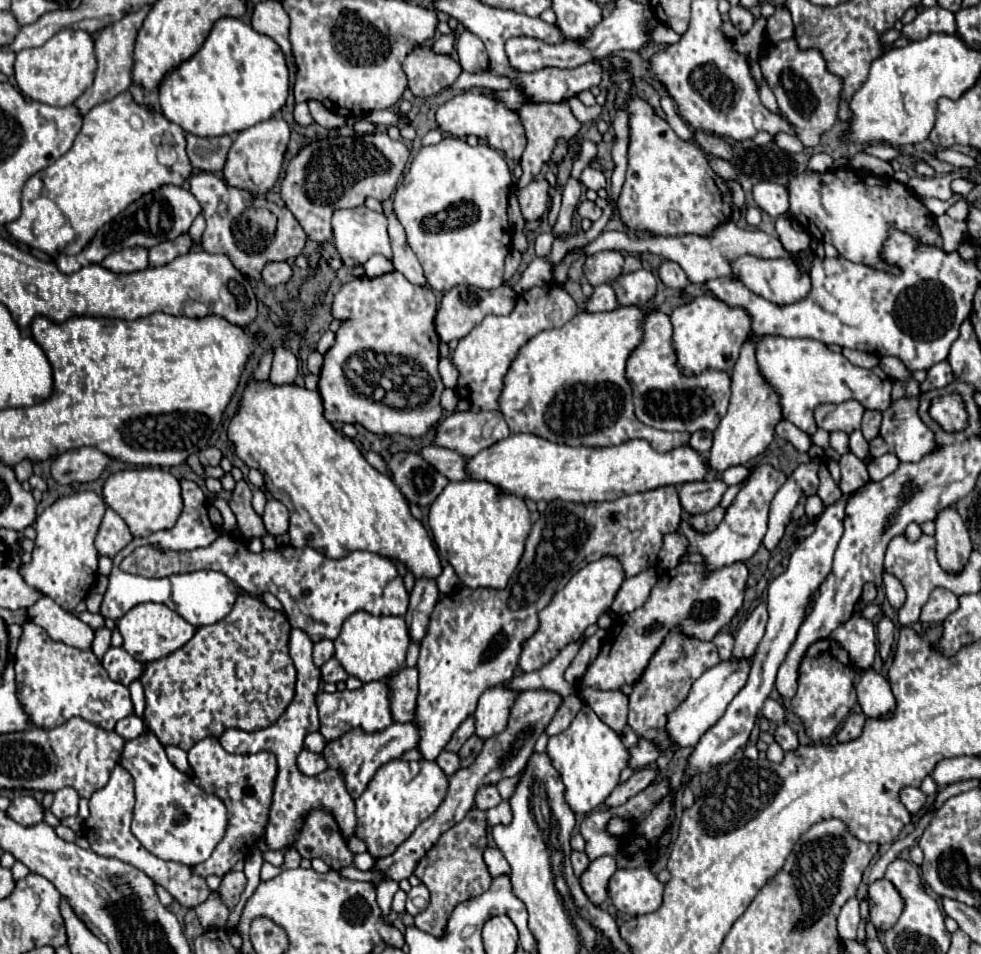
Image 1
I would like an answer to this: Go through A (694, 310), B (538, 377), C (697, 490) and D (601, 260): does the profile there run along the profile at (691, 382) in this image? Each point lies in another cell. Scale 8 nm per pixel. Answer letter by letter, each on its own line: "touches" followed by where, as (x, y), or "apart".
A: touches (677, 356)
B: touches (633, 388)
C: apart
D: apart

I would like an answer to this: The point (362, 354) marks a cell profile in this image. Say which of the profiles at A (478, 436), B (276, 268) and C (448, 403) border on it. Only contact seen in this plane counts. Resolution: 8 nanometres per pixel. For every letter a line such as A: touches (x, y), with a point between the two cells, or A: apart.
A: touches (440, 421)
B: apart
C: touches (440, 403)

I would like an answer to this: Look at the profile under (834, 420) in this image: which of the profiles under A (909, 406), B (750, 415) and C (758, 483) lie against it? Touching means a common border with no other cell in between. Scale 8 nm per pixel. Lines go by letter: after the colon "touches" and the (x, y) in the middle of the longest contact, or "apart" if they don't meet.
A: apart
B: apart
C: apart

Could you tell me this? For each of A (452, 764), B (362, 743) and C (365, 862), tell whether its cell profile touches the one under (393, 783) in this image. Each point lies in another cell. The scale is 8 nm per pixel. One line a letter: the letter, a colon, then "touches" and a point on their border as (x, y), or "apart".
A: touches (441, 769)
B: touches (375, 773)
C: touches (371, 854)

